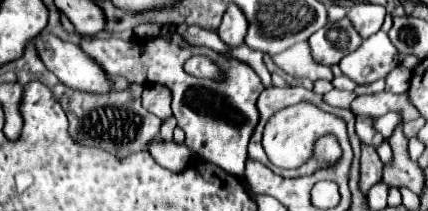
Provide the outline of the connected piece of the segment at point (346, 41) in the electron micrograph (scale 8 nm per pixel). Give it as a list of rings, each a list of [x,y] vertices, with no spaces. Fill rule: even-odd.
[[[345,17],[335,23],[327,23],[309,37],[313,59],[321,65],[337,65],[347,53],[359,49],[361,35],[355,31],[351,21]]]

